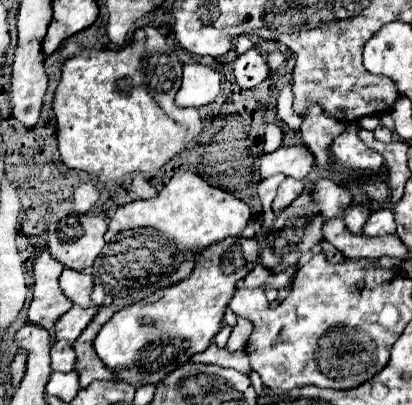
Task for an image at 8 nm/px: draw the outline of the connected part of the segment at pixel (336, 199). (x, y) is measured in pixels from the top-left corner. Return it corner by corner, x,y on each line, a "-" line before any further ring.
320,178
314,184
312,200
318,206
320,216
334,218
334,216
340,216
344,208
352,204
352,192
344,184
336,184
334,180

